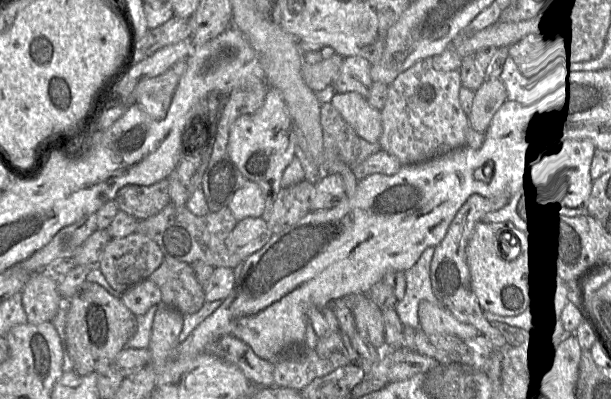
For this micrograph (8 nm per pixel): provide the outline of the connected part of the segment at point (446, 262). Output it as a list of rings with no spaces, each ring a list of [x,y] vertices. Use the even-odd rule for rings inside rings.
[[[480,194],[469,196],[451,221],[443,240],[435,247],[430,266],[431,287],[438,302],[456,319],[473,325],[481,334],[487,336],[493,343],[495,351],[504,348],[507,340],[498,331],[498,328],[486,318],[472,290],[466,249],[476,224],[486,213],[502,207],[509,199],[504,196],[485,197]]]

